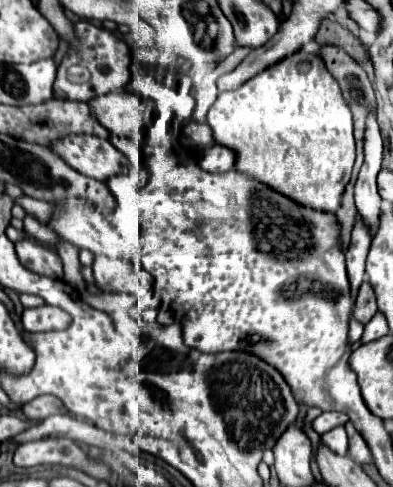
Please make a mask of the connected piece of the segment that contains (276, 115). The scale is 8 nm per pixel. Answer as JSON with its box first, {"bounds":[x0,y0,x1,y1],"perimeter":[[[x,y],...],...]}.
{"bounds":[206,50,356,212],"perimeter":[[[298,50],[268,66],[240,88],[218,94],[216,102],[208,110],[206,122],[214,132],[214,140],[236,152],[236,170],[268,184],[270,188],[276,188],[280,194],[294,198],[302,206],[328,212],[338,210],[356,158],[352,134],[354,126],[352,112],[340,94],[340,86],[336,86],[336,80],[328,74],[324,62],[320,62],[316,54]]]}

